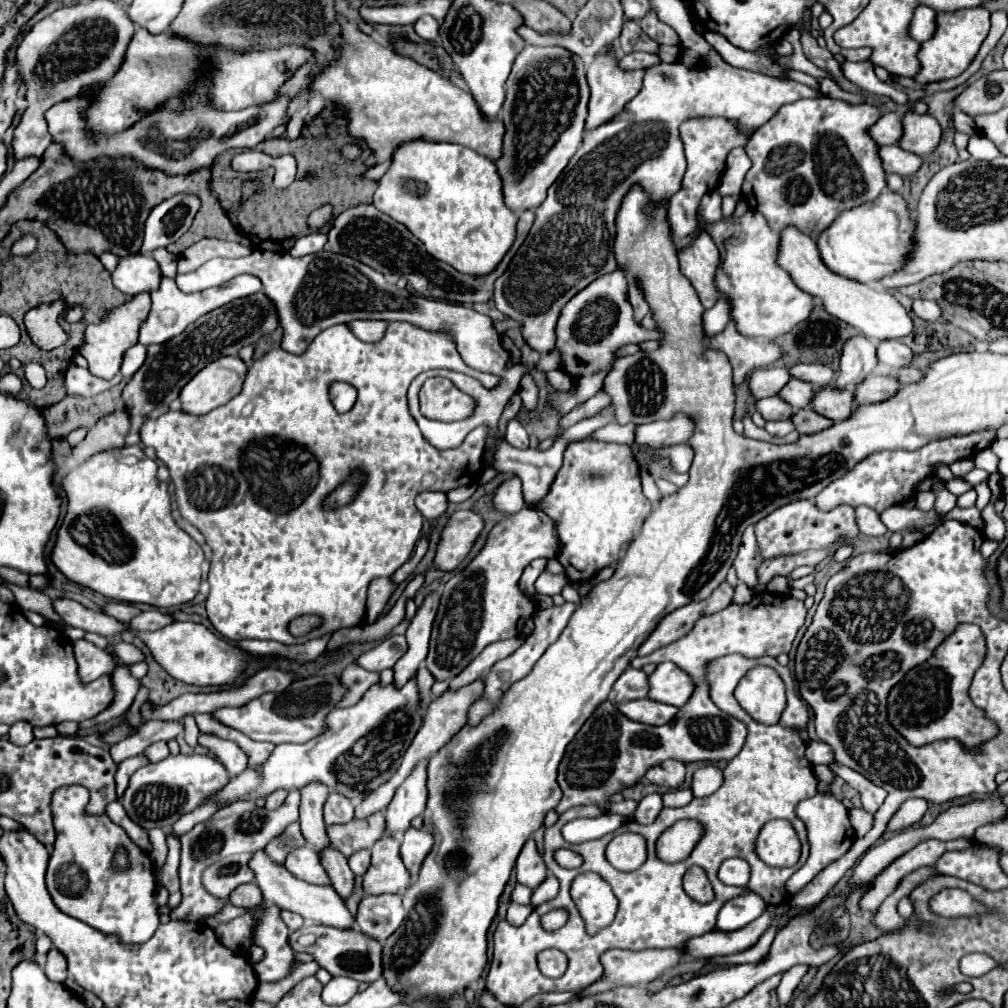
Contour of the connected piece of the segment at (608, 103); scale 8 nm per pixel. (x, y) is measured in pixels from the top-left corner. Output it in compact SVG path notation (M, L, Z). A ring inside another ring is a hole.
M615 54L597 56L587 70L587 82L591 88L591 98L589 98L589 114L585 120L585 130L595 130L601 124L607 124L611 118L615 118L623 110L623 106L633 96L637 96L637 92L643 86L643 76L645 76L645 70L633 70L633 72L619 70Z

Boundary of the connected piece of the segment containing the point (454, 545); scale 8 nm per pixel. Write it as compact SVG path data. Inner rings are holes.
M471 510L453 512L453 516L447 520L441 532L441 540L437 544L433 558L433 568L443 572L455 570L459 562L469 554L481 528L483 520L475 512Z

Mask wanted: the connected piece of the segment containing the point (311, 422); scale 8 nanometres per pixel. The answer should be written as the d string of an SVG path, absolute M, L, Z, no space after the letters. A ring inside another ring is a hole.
M389 322L385 336L379 342L367 344L353 336L345 324L337 324L323 330L301 356L279 348L269 350L261 360L255 360L243 390L225 406L203 416L169 410L159 418L147 418L143 422L139 430L141 442L155 448L157 458L167 464L175 486L177 508L196 528L186 531L201 547L205 541L213 550L207 578L211 590L205 606L211 624L223 638L235 642L247 638L275 640L291 646L339 628L357 626L365 616L367 584L377 576L391 576L403 566L419 540L423 516L415 510L415 494L423 490L449 492L471 484L475 476L479 478L483 470L481 456L487 428L479 426L471 430L459 448L437 450L421 436L419 426L409 412L407 388L419 372L431 368L463 372L477 378L487 388L497 384L493 374L469 368L447 334L427 334L407 322ZM333 380L349 382L359 392L355 406L347 414L335 412L329 400L329 384ZM355 468L365 470L369 476L357 500L339 510L323 510L319 506L321 500ZM309 614L319 616L323 620L321 626L305 636L293 636L289 632L291 620Z

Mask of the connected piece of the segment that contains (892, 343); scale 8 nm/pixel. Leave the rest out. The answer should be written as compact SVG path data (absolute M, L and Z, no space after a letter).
M883 340L877 346L877 358L879 358L879 362L885 364L885 366L891 366L891 368L909 366L911 356L913 356L911 348L905 346L903 342L899 342L899 340Z

